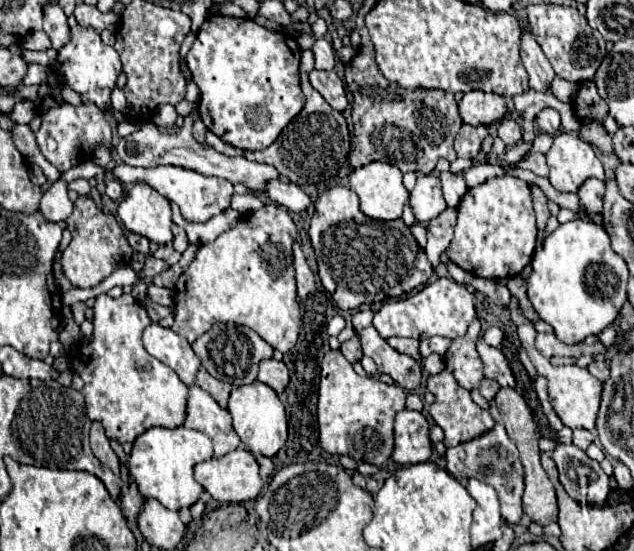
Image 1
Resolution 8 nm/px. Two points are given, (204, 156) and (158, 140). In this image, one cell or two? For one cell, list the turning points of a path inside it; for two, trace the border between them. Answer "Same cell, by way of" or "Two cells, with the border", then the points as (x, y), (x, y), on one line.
Same cell, by way of (181, 144)

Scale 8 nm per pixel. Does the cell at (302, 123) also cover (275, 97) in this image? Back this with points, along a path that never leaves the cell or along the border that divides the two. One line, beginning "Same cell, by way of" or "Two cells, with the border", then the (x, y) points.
Two cells, with the border (252, 151), (261, 151), (272, 145), (274, 141), (277, 141), (280, 133), (300, 113), (305, 105), (305, 95), (300, 87), (299, 78), (301, 51)

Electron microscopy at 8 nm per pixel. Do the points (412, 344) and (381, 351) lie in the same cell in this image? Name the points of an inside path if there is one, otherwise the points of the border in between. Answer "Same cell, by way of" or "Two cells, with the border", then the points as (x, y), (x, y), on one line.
Two cells, with the border (386, 339), (388, 345), (396, 349), (398, 353), (409, 355), (410, 357), (415, 358), (415, 360), (421, 362)

